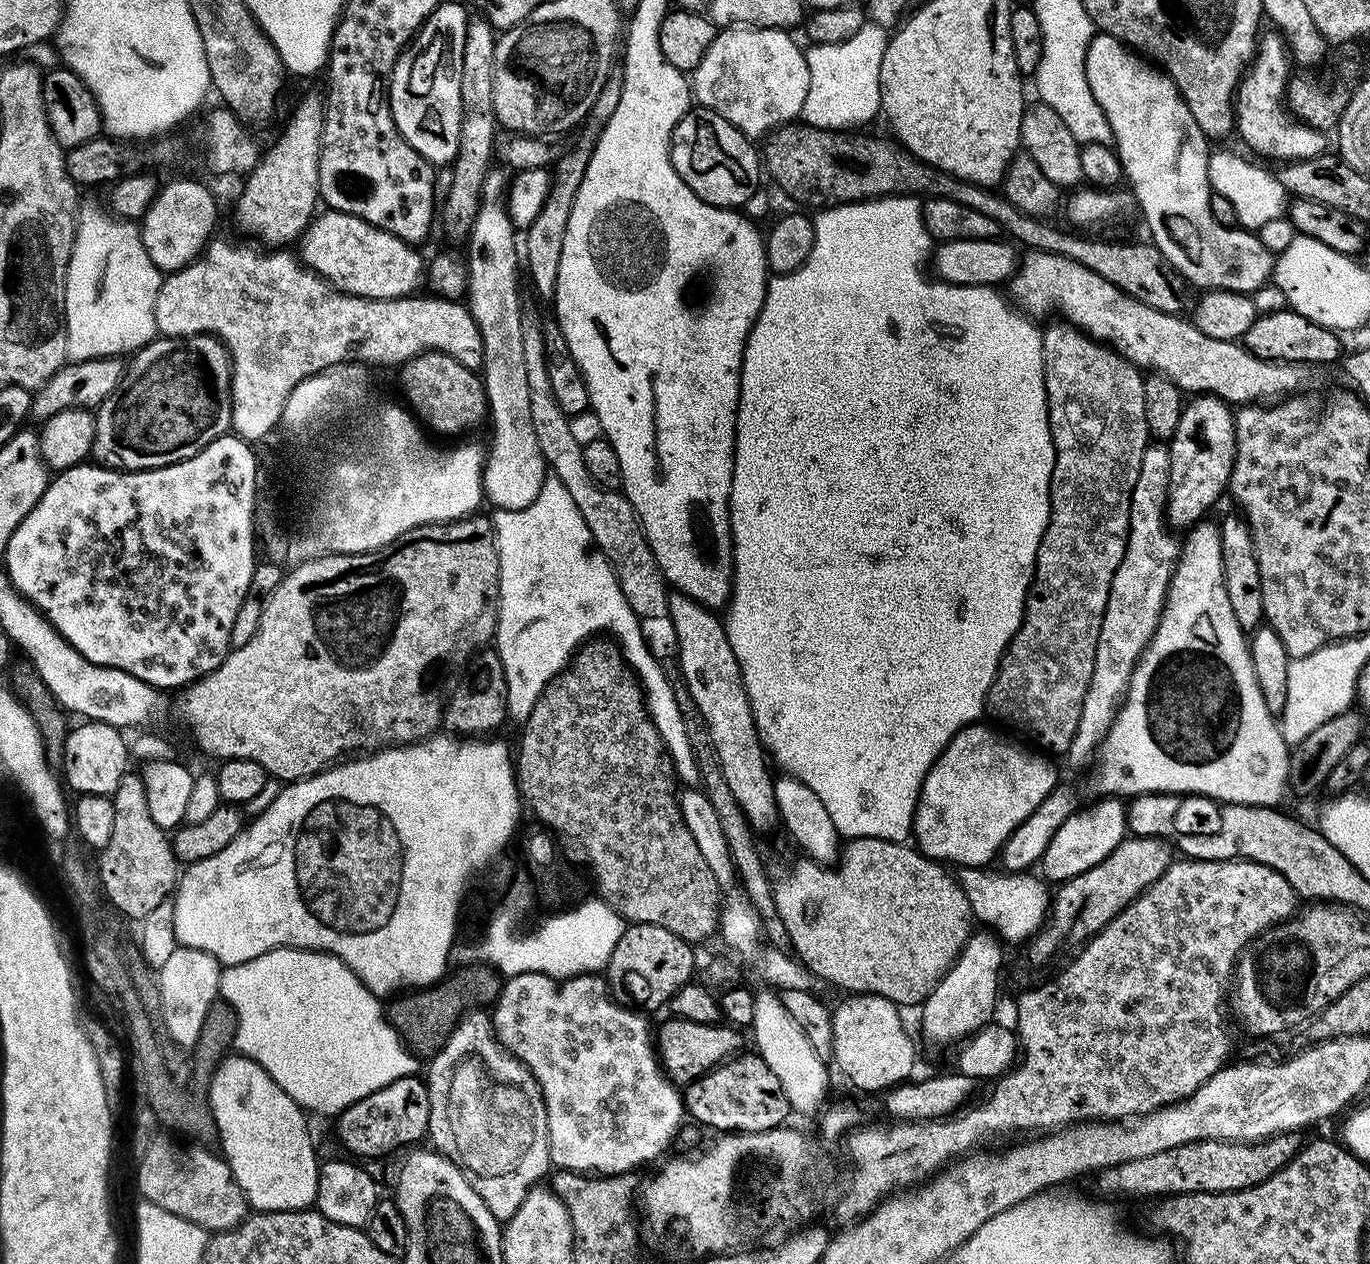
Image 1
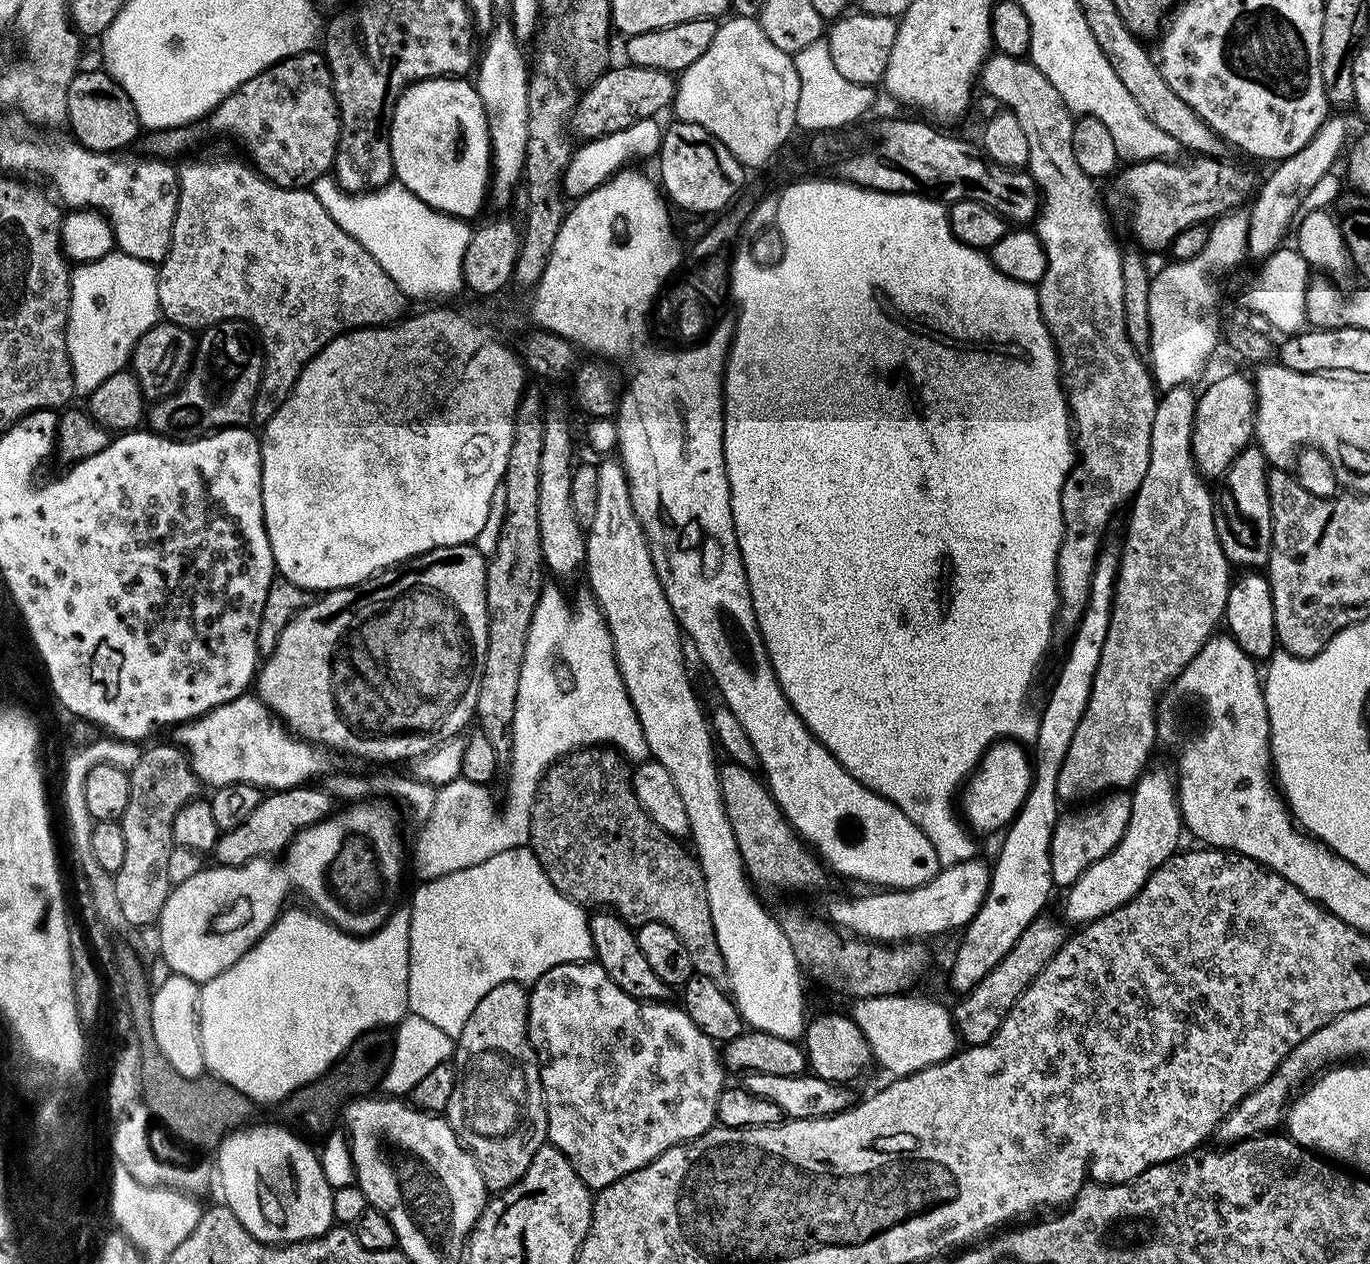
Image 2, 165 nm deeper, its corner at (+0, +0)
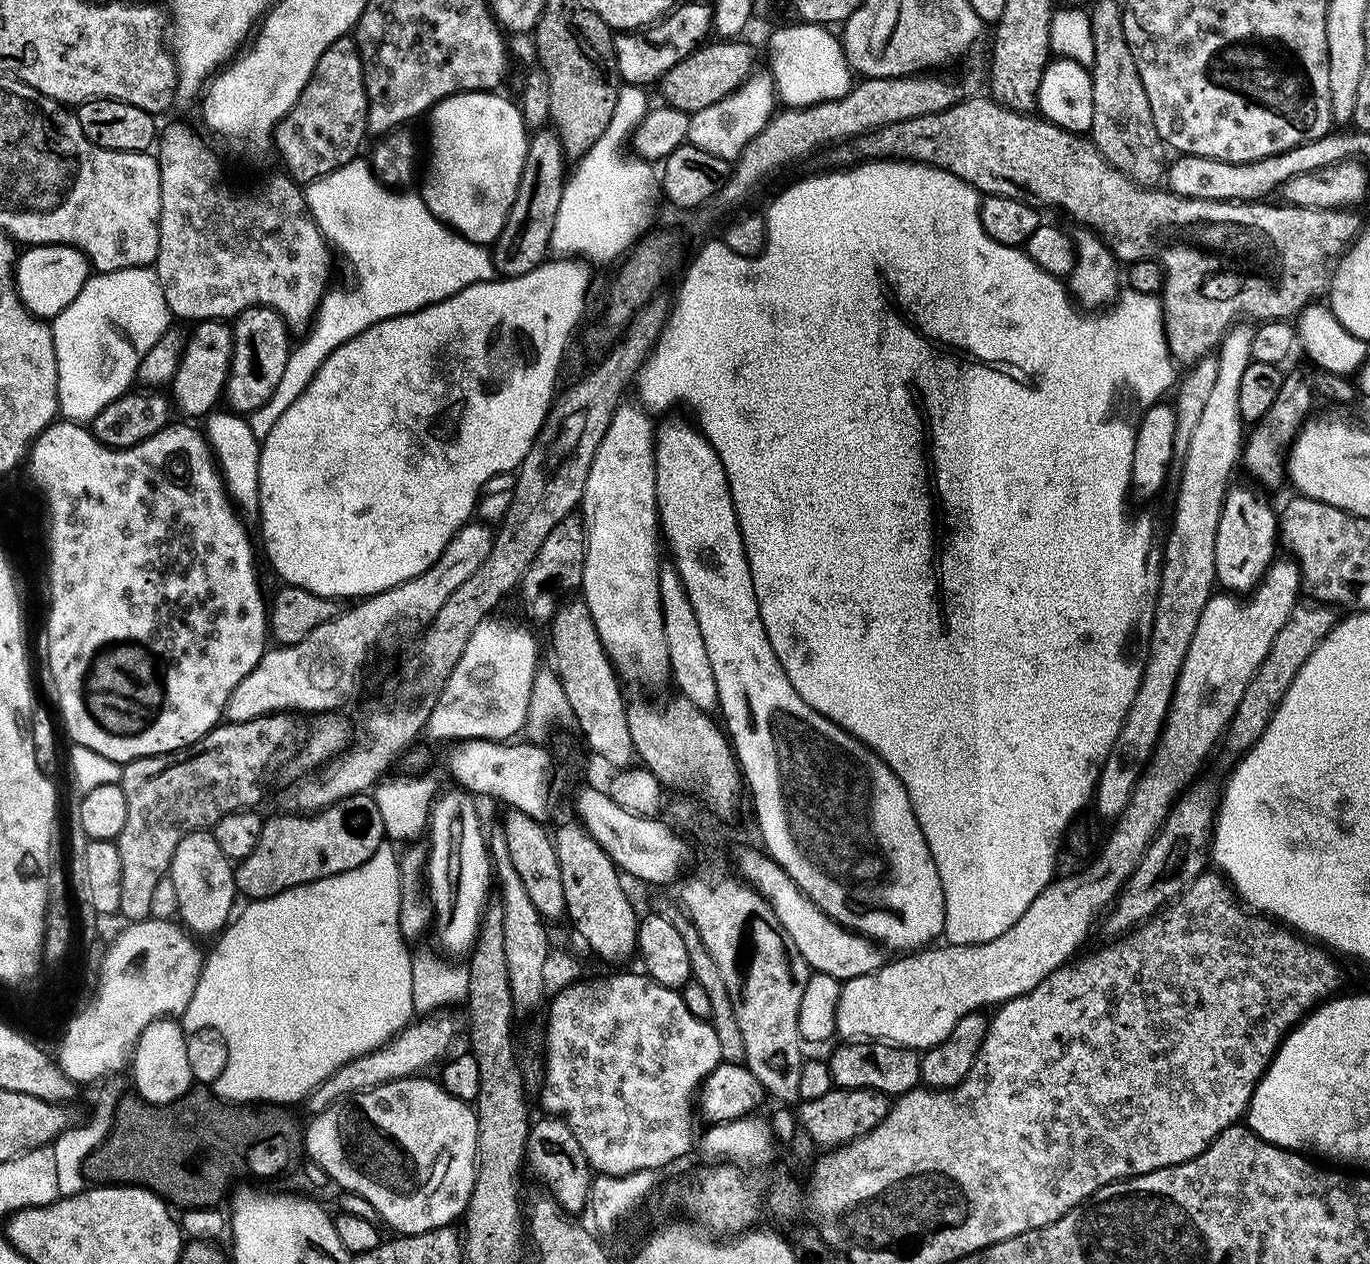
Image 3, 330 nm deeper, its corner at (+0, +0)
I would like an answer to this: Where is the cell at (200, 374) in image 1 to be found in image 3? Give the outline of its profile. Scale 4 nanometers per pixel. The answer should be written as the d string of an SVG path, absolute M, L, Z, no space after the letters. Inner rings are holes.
M247 308L245 312L235 317L231 325L232 330L232 365L228 375L226 389L226 404L231 411L237 414L251 414L262 406L262 402L270 402L270 394L278 387L283 372L286 371L286 362L290 351L290 333L286 322L272 308Z

